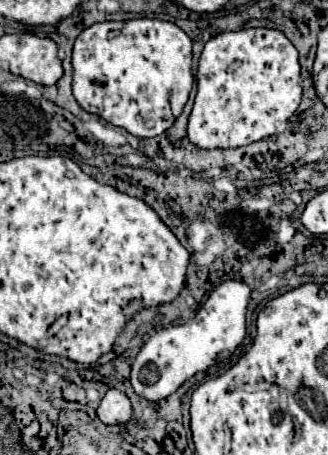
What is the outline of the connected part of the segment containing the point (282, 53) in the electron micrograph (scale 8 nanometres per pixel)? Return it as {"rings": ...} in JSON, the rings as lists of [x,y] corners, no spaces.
{"rings":[[[242,29],[212,37],[198,61],[198,93],[188,119],[188,139],[200,149],[242,147],[276,133],[278,121],[288,121],[300,105],[300,63],[298,51],[288,37],[276,29]]]}

